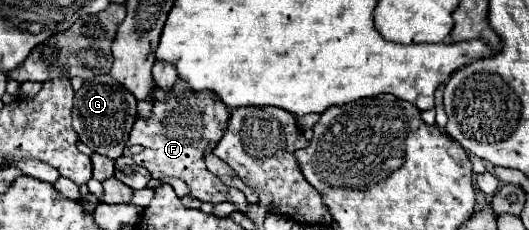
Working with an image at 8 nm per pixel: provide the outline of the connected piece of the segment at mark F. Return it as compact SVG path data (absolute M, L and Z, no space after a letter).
M178 79L170 93L162 93L160 89L154 91L152 115L146 121L136 119L126 145L144 147L144 151L140 155L132 155L132 159L138 165L146 167L154 179L178 177L188 185L192 197L196 197L200 201L210 201L214 205L222 203L222 201L232 201L232 203L236 203L238 211L246 213L248 201L246 201L244 193L218 181L216 175L212 175L204 165L204 157L214 149L218 139L222 139L224 129L228 125L228 117L230 117L230 111L218 99L218 95L214 95L210 91L194 93L188 89L188 85L184 81Z

